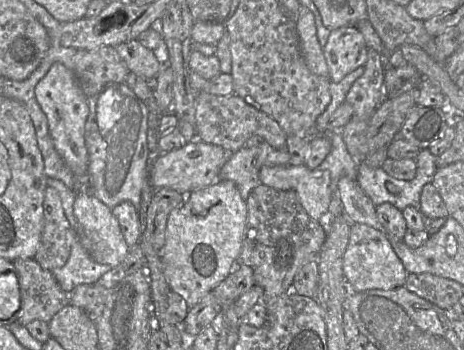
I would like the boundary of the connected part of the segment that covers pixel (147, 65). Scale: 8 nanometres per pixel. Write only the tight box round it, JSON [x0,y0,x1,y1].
[115,40,161,83]

